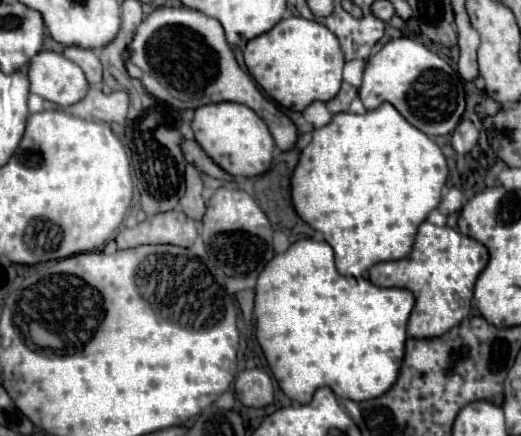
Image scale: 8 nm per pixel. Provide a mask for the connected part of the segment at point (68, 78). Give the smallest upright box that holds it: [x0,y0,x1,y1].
[29,50,89,108]

